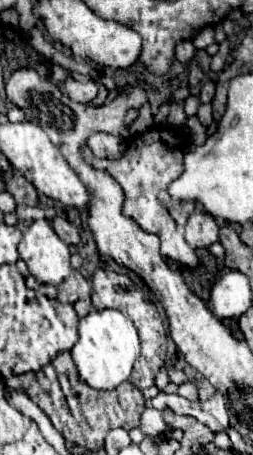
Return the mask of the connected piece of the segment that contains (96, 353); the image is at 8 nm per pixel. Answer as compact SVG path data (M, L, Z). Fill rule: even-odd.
M92 310L80 318L80 340L72 348L72 360L80 378L96 390L114 390L130 380L132 366L140 356L140 340L134 324L118 310Z

